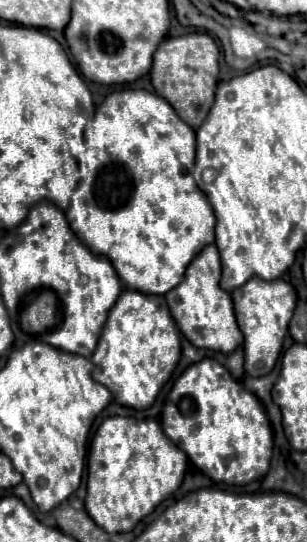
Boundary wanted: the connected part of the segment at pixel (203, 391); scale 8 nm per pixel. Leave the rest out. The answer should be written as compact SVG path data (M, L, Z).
M213 358L191 364L181 374L167 396L161 426L167 438L213 482L243 486L263 478L269 470L273 432L265 408Z

